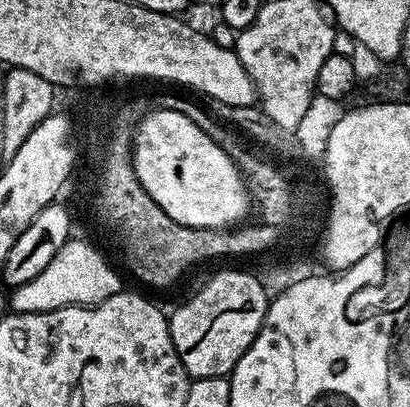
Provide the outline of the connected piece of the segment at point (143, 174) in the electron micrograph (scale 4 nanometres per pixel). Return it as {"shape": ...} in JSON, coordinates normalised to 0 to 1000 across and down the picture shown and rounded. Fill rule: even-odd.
{"shape":[[[393,268],[356,278],[327,322],[320,398],[329,408],[329,435],[363,486],[373,486],[373,496],[383,496],[383,506],[393,506],[393,516],[434,550],[463,560],[561,563],[590,553],[600,543],[593,538],[617,514],[617,484],[602,447],[559,378],[549,378],[549,369],[539,369],[539,359],[529,359],[529,349],[520,349],[520,339],[490,319],[490,310],[480,310],[480,300],[461,300],[461,290],[432,270]]]}

